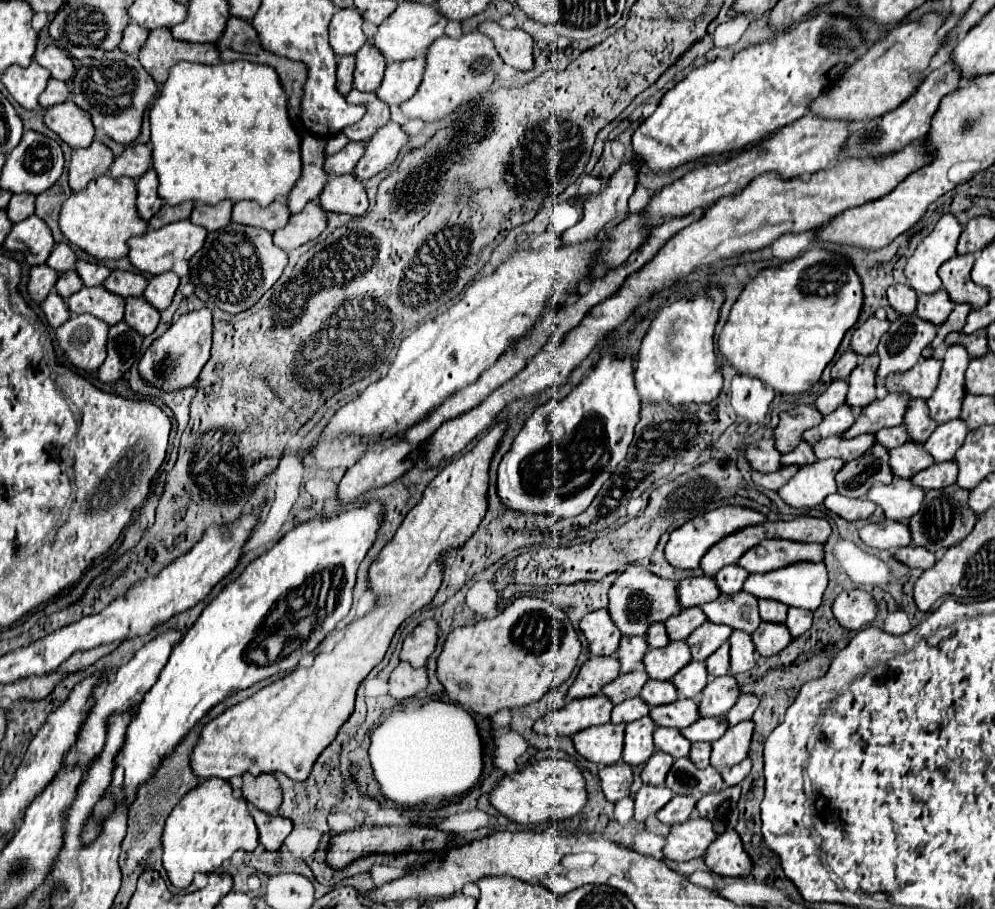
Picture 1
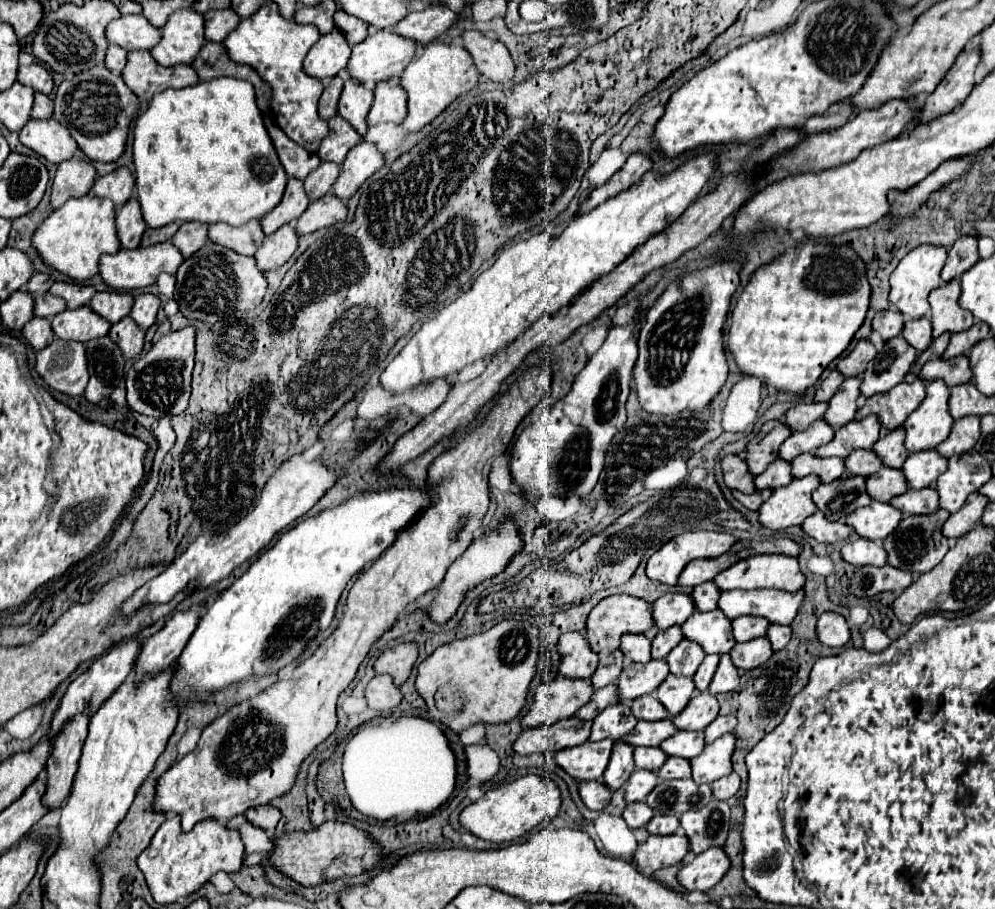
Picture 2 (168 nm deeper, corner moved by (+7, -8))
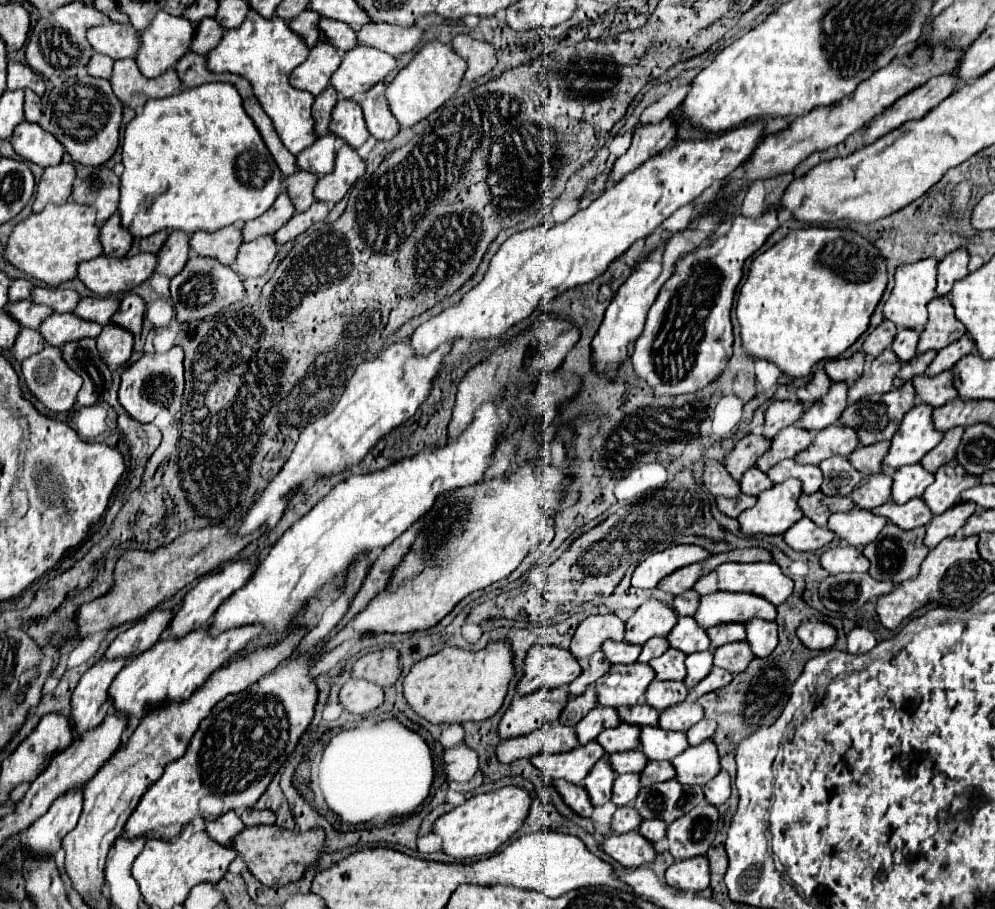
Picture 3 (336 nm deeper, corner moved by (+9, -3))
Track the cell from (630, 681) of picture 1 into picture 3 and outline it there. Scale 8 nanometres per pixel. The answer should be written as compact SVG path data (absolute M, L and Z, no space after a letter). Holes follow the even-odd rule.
M587 687L587 691L579 697L573 697L567 707L563 709L559 721L563 725L577 725L585 715L587 711L591 711L593 707L597 705L597 695L595 695L595 689L593 687Z

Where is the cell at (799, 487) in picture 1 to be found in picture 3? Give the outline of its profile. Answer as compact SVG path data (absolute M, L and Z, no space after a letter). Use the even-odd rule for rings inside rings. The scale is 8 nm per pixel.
M787 479L759 493L757 503L737 517L741 531L747 535L785 533L803 517L803 511L797 505L801 485L799 479Z

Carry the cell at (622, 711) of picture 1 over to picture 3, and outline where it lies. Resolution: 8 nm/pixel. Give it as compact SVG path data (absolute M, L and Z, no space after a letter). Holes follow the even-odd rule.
M597 705L591 713L587 713L587 715L577 723L579 743L589 743L589 741L595 739L603 729L617 727L617 725L621 725L619 711L617 711L615 707Z

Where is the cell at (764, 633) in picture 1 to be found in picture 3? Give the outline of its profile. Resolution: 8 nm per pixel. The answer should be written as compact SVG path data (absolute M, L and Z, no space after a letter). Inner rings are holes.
M737 641L737 643L727 643L719 649L713 651L715 655L715 665L731 671L731 673L741 673L747 669L747 665L755 659L751 645L747 641Z

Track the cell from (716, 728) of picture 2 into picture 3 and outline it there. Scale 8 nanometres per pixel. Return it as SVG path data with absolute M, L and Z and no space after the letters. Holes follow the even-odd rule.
M703 719L703 721L695 723L695 725L693 725L693 727L687 731L689 745L699 745L701 741L705 741L705 739L713 737L713 733L715 733L715 725L713 725L711 721Z

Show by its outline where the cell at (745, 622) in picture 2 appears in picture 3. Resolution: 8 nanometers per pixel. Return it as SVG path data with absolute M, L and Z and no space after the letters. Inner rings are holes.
M721 623L721 625L709 627L707 633L711 635L711 649L733 641L743 641L747 637L745 623Z

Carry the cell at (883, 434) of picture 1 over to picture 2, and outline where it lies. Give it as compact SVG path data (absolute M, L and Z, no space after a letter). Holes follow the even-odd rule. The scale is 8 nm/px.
M853 450L845 460L845 472L841 478L845 476L865 476L869 478L873 472L877 472L881 468L881 460L877 460L877 456L871 450Z

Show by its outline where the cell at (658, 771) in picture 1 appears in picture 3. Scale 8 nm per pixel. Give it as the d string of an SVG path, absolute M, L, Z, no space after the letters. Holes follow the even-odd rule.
M639 773L617 775L617 779L613 783L613 803L619 805L619 807L633 803L637 793L639 793L639 789L641 789Z

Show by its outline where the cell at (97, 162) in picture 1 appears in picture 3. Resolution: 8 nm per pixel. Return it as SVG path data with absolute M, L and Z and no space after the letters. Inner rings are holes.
M59 163L47 167L41 181L37 183L37 199L33 203L33 213L41 213L45 205L63 205L69 201L73 193L73 183L77 179L77 171L73 163Z

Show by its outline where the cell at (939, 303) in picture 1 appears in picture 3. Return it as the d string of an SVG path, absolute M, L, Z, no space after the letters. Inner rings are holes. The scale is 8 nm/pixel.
M899 329L891 349L895 355L899 355L901 361L911 361L917 355L917 343L919 343L919 333L913 329Z

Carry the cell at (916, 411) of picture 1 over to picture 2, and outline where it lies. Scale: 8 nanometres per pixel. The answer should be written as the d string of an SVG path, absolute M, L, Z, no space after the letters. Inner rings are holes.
M897 428L897 430L881 436L877 440L877 444L873 444L871 450L877 454L877 458L883 462L883 466L901 468L903 462L907 460L907 450L903 448L903 440L905 440L903 428Z

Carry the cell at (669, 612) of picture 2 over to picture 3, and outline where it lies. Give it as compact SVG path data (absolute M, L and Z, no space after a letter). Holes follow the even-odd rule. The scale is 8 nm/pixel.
M649 599L629 619L625 641L643 645L651 637L667 637L677 623L677 613L669 603Z

